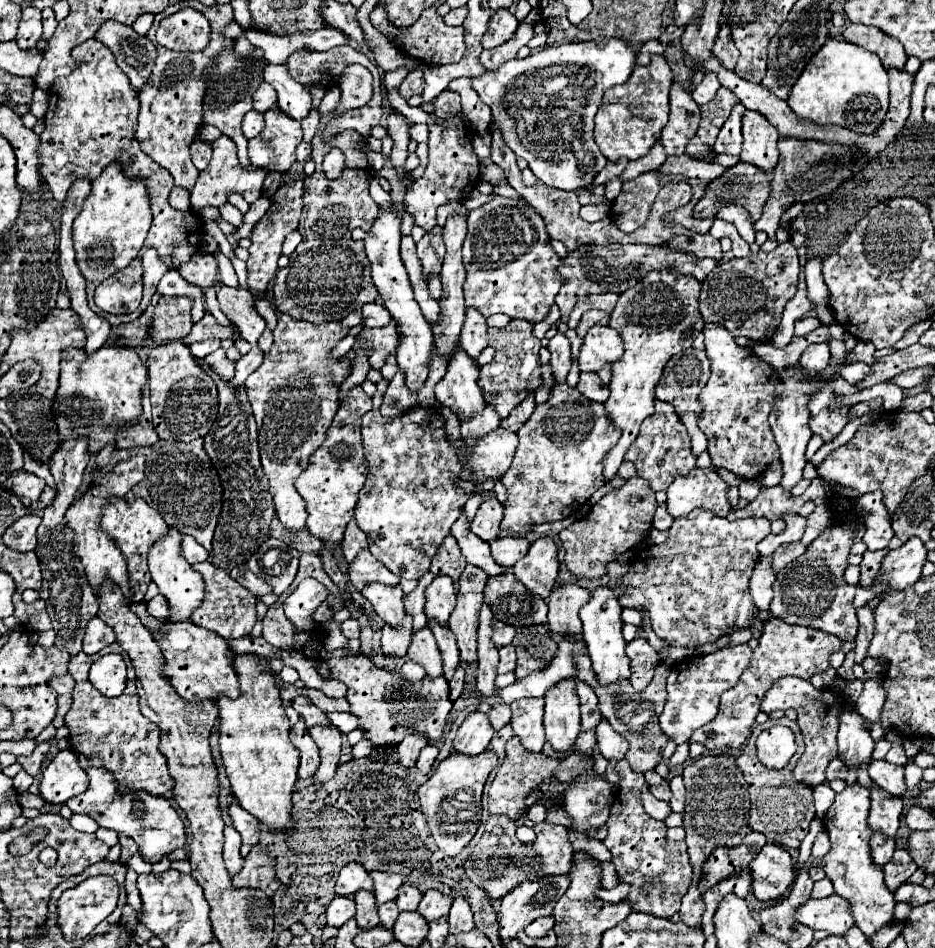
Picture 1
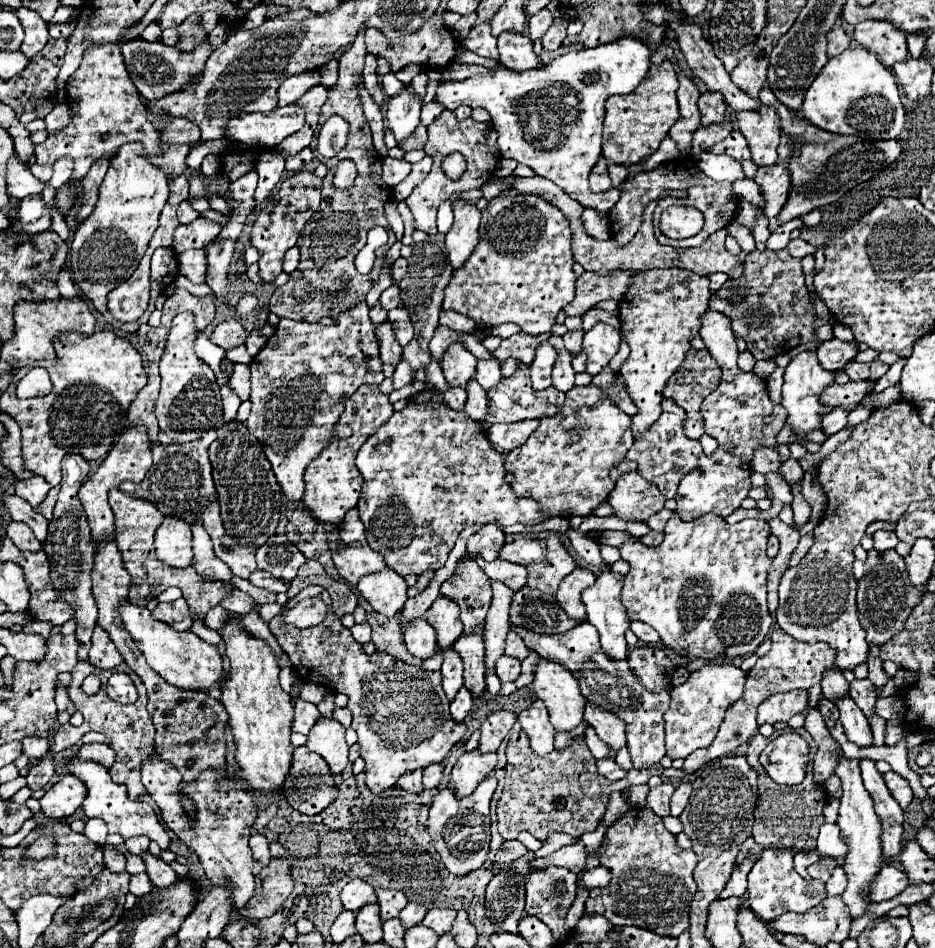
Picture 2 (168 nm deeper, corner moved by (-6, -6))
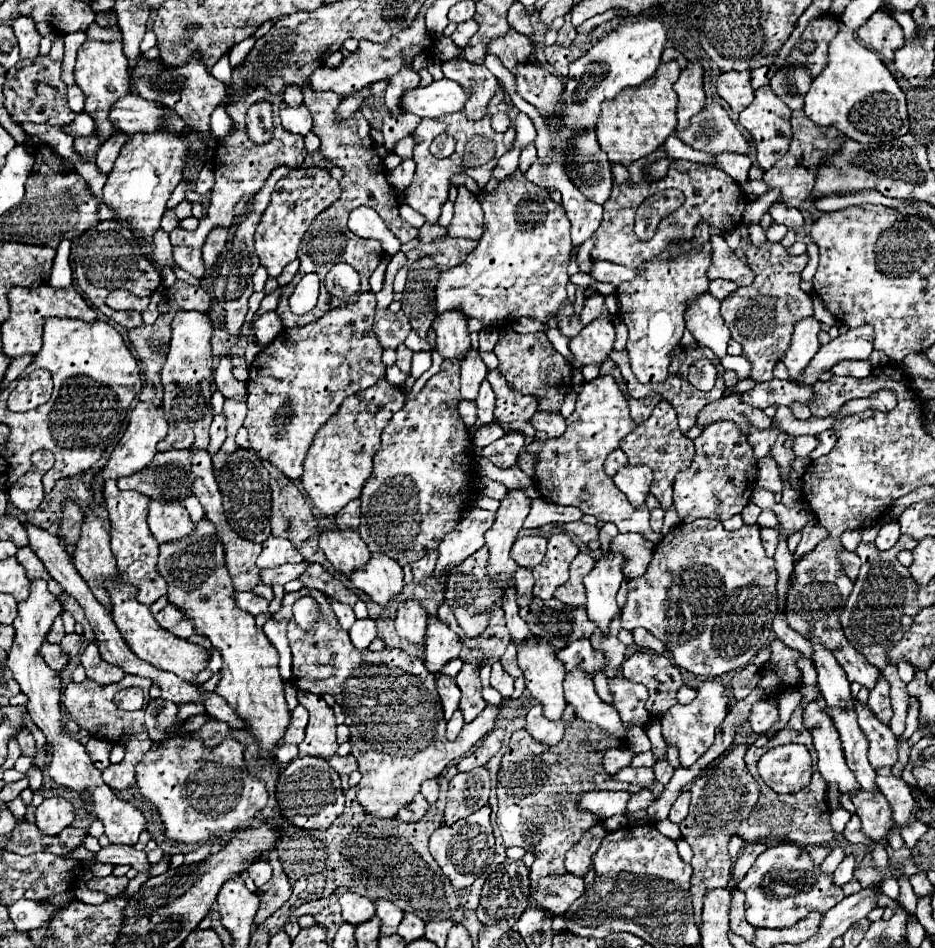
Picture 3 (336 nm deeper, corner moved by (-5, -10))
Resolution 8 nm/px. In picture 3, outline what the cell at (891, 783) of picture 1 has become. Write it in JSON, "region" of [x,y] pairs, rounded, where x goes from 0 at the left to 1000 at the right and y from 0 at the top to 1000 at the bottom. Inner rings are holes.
{"region":[[[937,818],[937,830],[950,843],[956,868],[960,872],[965,872],[973,864],[973,858],[978,853],[978,843],[975,843],[973,830],[963,820],[956,820],[956,818],[952,818],[952,820]]]}

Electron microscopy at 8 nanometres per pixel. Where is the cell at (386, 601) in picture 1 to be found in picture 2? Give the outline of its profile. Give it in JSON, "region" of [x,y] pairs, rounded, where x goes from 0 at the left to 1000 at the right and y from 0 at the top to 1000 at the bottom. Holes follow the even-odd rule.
{"region":[[[416,598],[401,607],[390,607],[390,611],[382,615],[382,621],[397,636],[397,640],[412,651],[425,649],[435,634],[433,611],[422,607]]]}

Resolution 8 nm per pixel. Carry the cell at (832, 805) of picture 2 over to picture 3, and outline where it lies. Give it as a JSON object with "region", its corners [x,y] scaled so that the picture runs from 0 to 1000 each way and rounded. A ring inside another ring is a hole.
{"region":[[[903,851],[892,853],[892,855],[888,858],[888,868],[890,868],[890,872],[892,872],[894,879],[901,879],[901,877],[903,877],[903,870],[907,868],[907,864],[909,864],[909,858],[907,858]]]}

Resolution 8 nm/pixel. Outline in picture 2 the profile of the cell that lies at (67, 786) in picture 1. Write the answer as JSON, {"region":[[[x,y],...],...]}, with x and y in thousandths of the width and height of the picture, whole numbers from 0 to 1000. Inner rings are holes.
{"region":[[[78,815],[67,818],[46,841],[44,855],[55,864],[67,864],[78,860],[93,841],[93,830]]]}

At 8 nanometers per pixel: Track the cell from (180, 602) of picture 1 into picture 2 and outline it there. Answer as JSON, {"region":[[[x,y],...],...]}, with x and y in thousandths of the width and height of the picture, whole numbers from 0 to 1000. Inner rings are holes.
{"region":[[[176,545],[166,562],[168,590],[185,600],[198,600],[206,594],[204,556],[191,547]]]}

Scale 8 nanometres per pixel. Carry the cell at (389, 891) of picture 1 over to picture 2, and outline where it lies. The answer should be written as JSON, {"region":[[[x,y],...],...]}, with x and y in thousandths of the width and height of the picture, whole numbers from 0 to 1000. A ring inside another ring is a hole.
{"region":[[[401,938],[403,942],[403,948],[405,948],[405,955],[407,955],[407,967],[410,972],[412,969],[418,969],[418,967],[425,967],[427,961],[435,955],[435,946],[431,940],[425,940],[425,938]]]}

